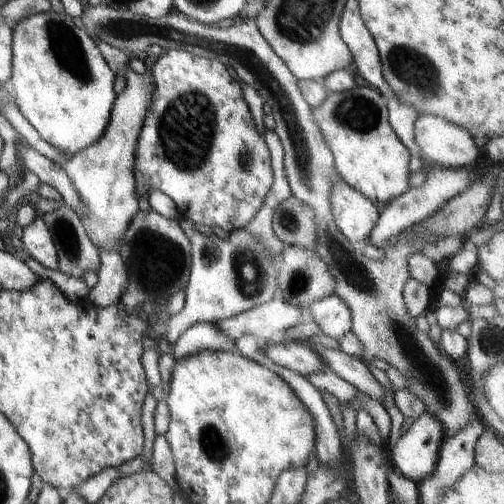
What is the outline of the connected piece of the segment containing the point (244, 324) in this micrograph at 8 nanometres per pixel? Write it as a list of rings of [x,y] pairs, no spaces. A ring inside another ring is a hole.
[[[276,297],[264,305],[216,324],[233,342],[244,334],[250,334],[256,337],[259,343],[280,343],[286,330],[302,325],[303,312],[302,308]]]

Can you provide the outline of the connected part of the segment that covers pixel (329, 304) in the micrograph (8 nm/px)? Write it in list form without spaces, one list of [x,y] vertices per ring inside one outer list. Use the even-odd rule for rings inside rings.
[[[335,295],[319,299],[309,305],[314,323],[324,335],[342,339],[352,327],[349,307]]]

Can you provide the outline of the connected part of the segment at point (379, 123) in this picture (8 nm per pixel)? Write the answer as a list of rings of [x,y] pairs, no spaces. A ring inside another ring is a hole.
[[[356,86],[340,93],[329,91],[322,104],[311,110],[312,119],[334,158],[339,178],[380,207],[411,188],[410,154],[389,124],[387,106],[388,99],[376,89]]]

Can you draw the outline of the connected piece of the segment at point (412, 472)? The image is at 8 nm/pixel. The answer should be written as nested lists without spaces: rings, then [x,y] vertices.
[[[423,413],[402,435],[398,444],[389,447],[391,464],[401,476],[420,484],[434,475],[439,460],[439,447],[444,442],[444,432],[435,417]]]

